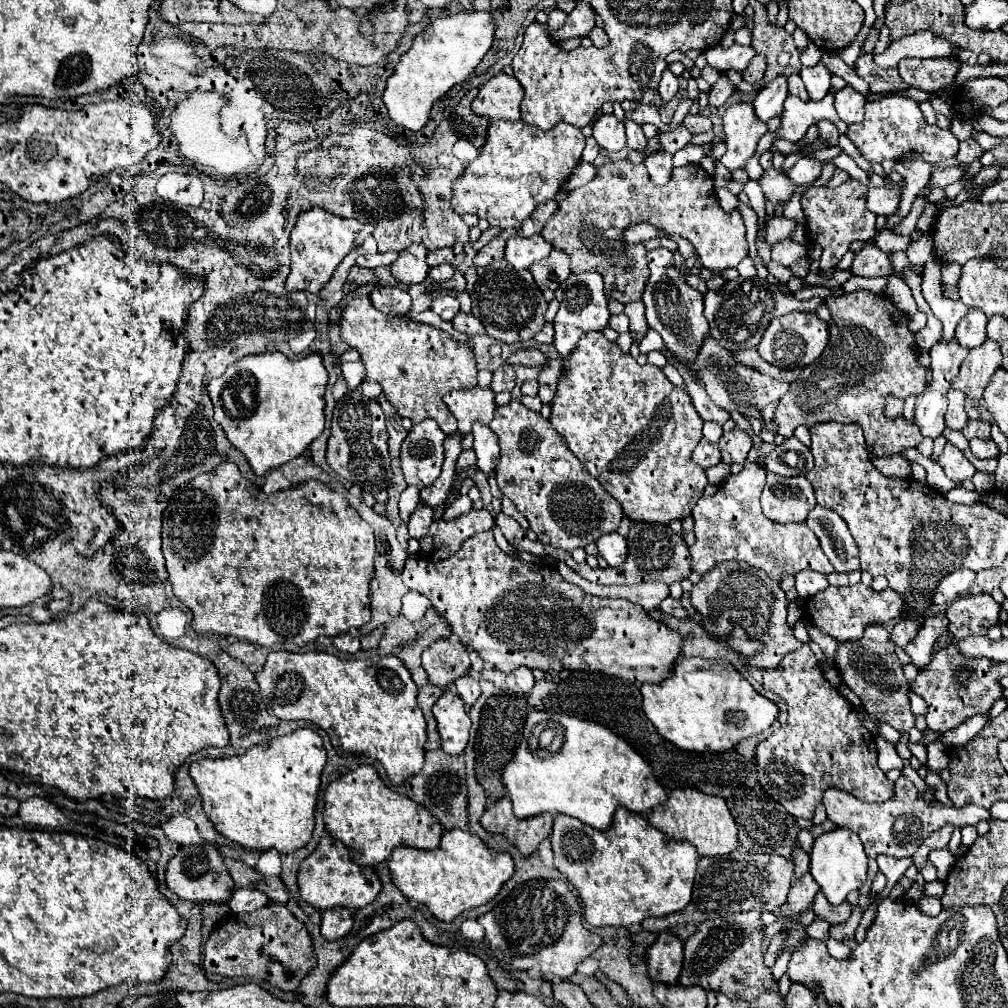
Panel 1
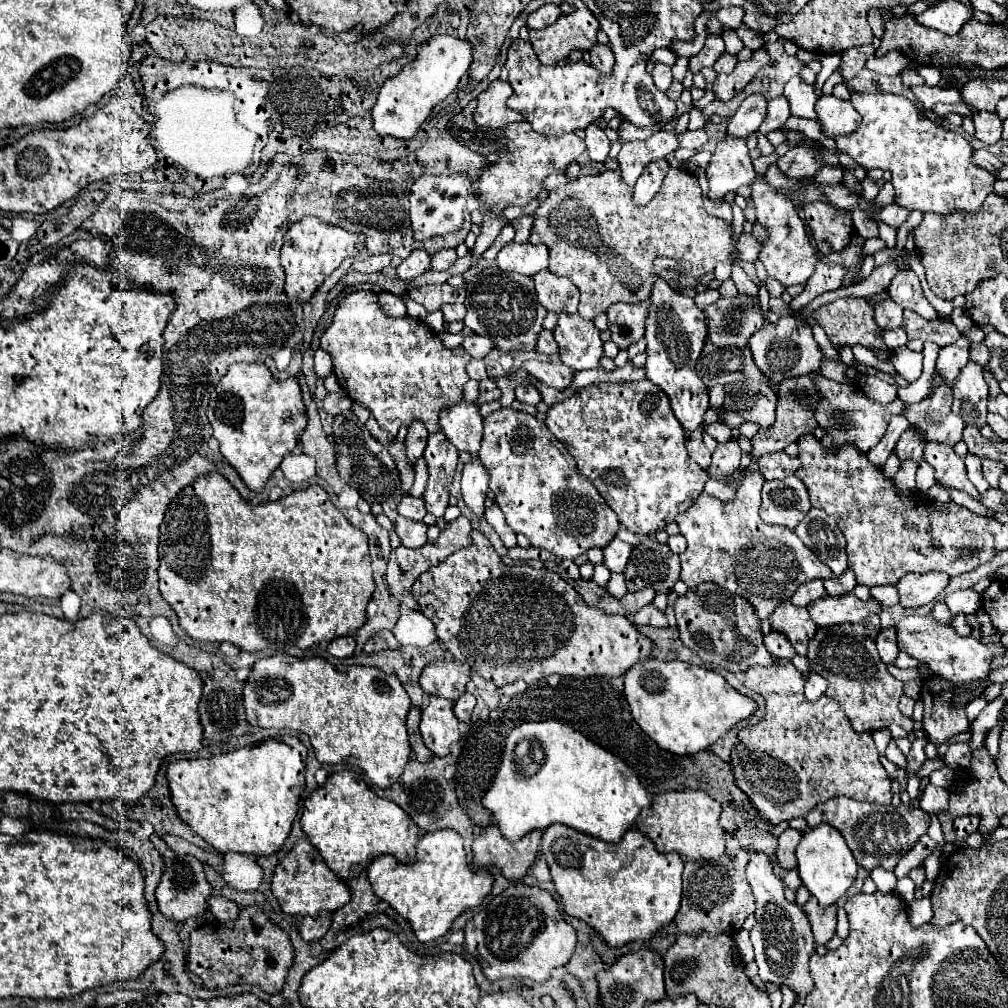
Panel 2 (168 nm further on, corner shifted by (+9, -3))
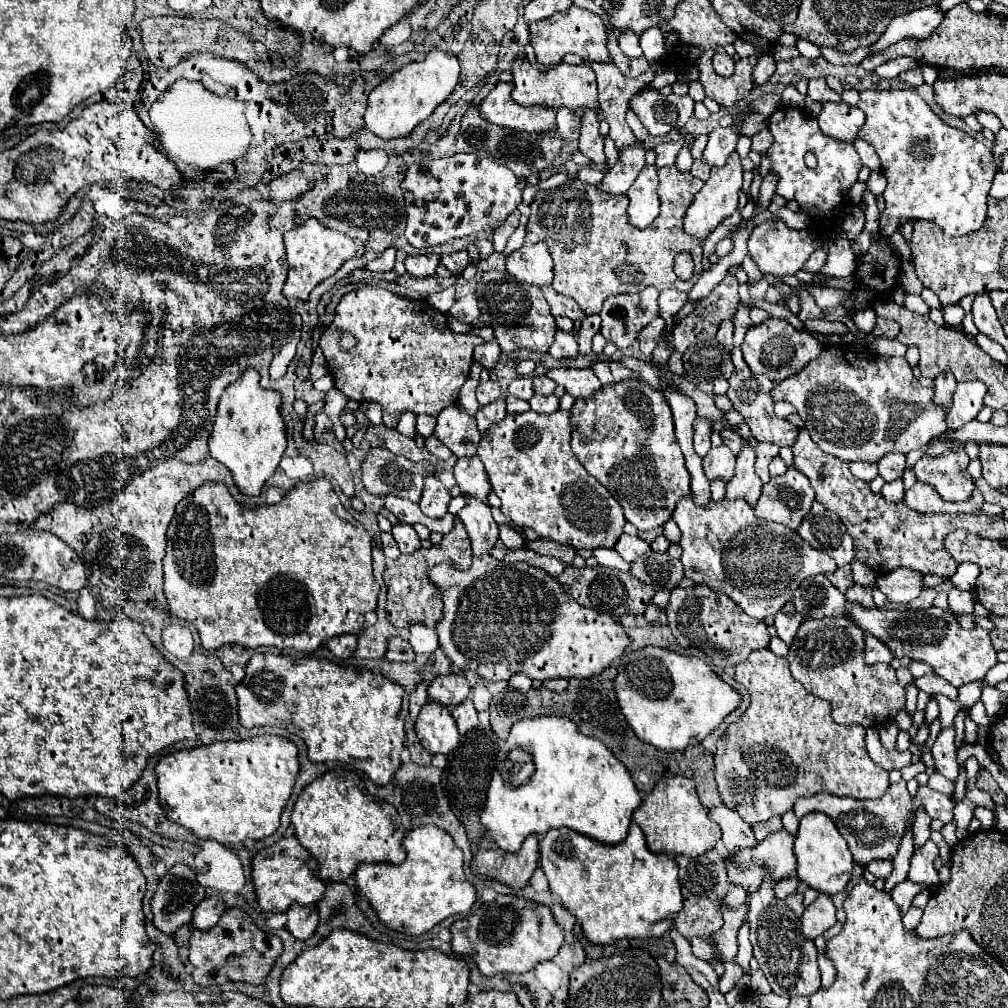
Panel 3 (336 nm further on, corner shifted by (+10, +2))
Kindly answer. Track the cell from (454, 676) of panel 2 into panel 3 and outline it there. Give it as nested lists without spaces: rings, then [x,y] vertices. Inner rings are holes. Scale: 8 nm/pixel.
[[[452,673],[446,677],[438,677],[436,681],[432,681],[430,689],[428,689],[428,697],[438,701],[444,707],[456,707],[460,705],[470,693],[468,681],[462,673]]]

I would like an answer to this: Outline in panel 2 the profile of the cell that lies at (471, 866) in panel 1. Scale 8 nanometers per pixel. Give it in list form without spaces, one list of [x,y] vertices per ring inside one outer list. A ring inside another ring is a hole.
[[[437,830],[423,836],[417,844],[415,864],[401,864],[391,856],[379,856],[371,862],[367,874],[375,894],[411,922],[421,942],[441,938],[461,912],[483,902],[495,882],[489,872],[471,870],[467,866],[463,838],[455,830]]]

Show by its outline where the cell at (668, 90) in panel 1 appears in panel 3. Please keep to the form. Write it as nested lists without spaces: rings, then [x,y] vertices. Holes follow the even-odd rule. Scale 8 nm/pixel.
[[[650,27],[640,35],[640,47],[644,51],[644,57],[656,67],[662,67],[662,61],[666,57],[666,49],[664,49],[664,37],[662,31],[658,27]]]

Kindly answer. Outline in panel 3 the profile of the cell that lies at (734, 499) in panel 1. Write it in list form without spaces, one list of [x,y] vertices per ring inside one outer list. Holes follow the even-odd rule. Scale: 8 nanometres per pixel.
[[[684,497],[678,501],[672,519],[682,533],[680,561],[684,575],[696,585],[726,593],[750,617],[774,617],[792,599],[802,579],[836,569],[830,555],[812,549],[784,525],[758,521],[754,509],[744,501],[710,501],[710,509],[698,509],[690,497]]]

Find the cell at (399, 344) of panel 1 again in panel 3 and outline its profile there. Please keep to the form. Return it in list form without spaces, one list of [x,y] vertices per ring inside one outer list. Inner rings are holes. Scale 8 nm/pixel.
[[[364,285],[358,291],[352,291],[342,297],[340,305],[336,307],[334,321],[322,333],[320,349],[326,357],[328,371],[334,377],[336,389],[340,389],[348,399],[358,403],[380,403],[384,411],[384,425],[396,427],[398,419],[404,411],[416,415],[438,415],[444,407],[454,405],[458,401],[460,387],[468,379],[468,371],[472,365],[472,351],[476,345],[482,345],[484,339],[476,335],[460,335],[454,333],[446,321],[446,315],[434,309],[428,301],[412,301],[384,287]],[[342,331],[354,333],[358,345],[352,351],[342,351],[338,345],[338,337]]]

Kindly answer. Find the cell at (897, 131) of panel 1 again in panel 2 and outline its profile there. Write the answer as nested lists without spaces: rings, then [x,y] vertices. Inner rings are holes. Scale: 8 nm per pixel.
[[[853,94],[851,98],[853,108],[861,114],[861,126],[851,132],[835,138],[837,148],[851,156],[859,166],[865,170],[881,168],[891,172],[891,180],[895,186],[895,198],[897,204],[907,210],[921,210],[921,212],[937,212],[937,214],[949,214],[953,210],[965,210],[965,212],[977,212],[983,204],[985,196],[993,192],[993,174],[987,170],[979,170],[971,162],[971,146],[959,132],[951,132],[945,128],[935,126],[931,120],[927,120],[911,100],[905,96],[895,94]]]

